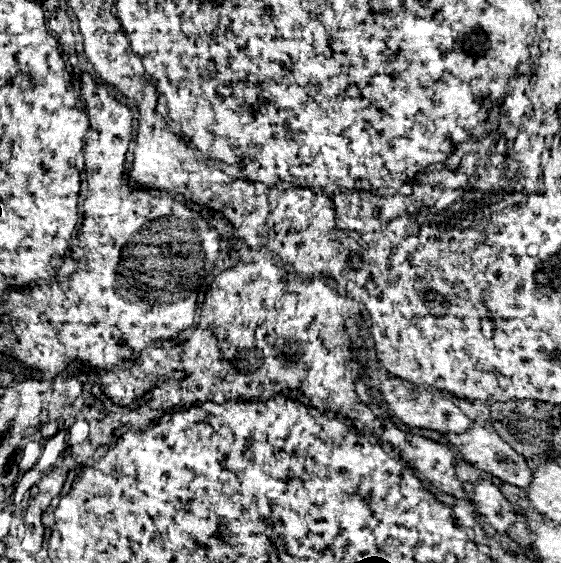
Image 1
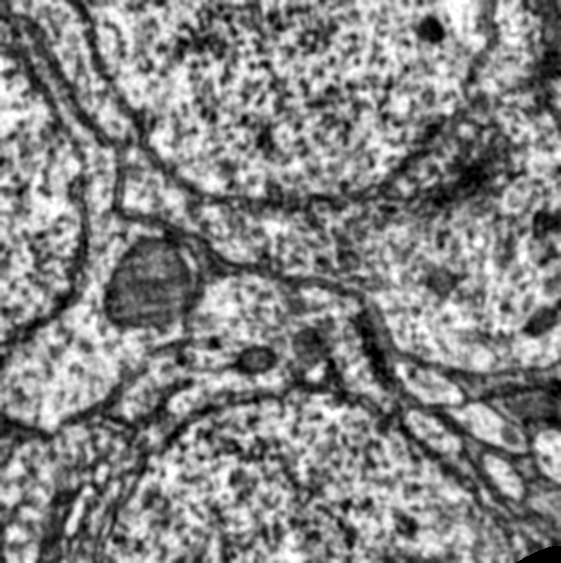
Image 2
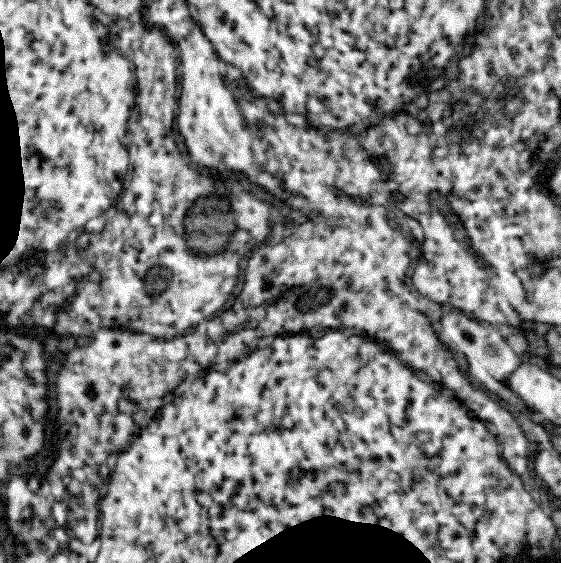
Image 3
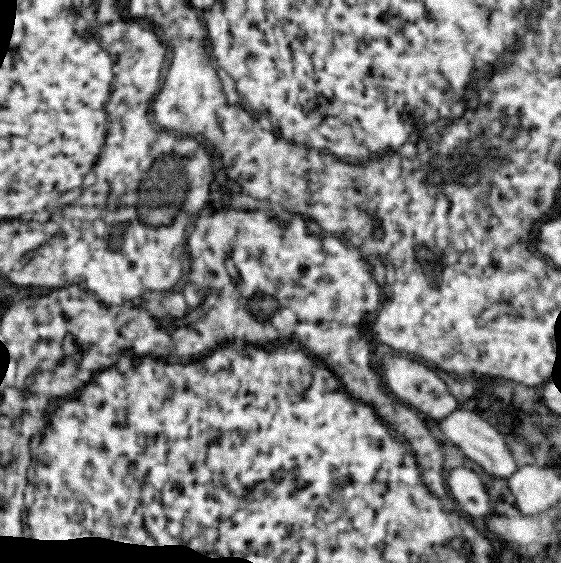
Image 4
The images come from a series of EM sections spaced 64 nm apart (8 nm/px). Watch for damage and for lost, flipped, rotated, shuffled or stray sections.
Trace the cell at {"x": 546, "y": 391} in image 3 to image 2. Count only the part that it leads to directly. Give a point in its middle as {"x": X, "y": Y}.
{"x": 481, "y": 420}

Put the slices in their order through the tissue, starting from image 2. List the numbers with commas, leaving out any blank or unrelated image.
2, 1, 4, 3

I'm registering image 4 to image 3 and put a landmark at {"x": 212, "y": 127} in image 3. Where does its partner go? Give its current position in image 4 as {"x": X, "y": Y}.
{"x": 192, "y": 99}

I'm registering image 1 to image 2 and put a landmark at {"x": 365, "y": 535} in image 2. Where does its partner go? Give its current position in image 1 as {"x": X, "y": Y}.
{"x": 334, "y": 556}

